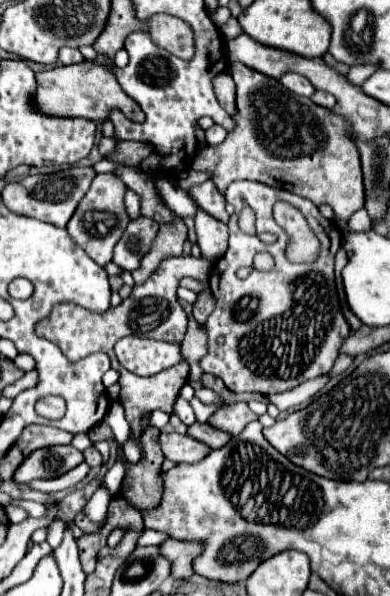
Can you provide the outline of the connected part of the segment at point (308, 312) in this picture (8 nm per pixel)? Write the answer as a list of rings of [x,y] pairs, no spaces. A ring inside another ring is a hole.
[[[237,180],[237,182],[233,182],[233,184],[227,188],[225,198],[227,198],[227,202],[229,202],[229,204],[233,204],[233,206],[235,206],[235,214],[233,214],[233,216],[231,216],[231,220],[229,220],[229,248],[227,248],[227,252],[225,252],[225,254],[223,254],[223,256],[215,262],[213,272],[211,272],[211,278],[209,278],[209,286],[211,286],[211,290],[213,290],[215,298],[217,298],[217,306],[215,306],[213,314],[207,318],[207,322],[205,322],[205,326],[203,326],[203,328],[205,328],[205,332],[207,332],[207,350],[209,350],[209,352],[207,352],[207,356],[205,356],[205,358],[201,358],[201,360],[199,360],[199,366],[201,366],[201,370],[203,370],[203,372],[207,372],[207,374],[213,374],[213,376],[221,378],[221,380],[225,382],[225,386],[227,386],[231,392],[261,392],[261,394],[275,394],[275,392],[293,390],[295,386],[299,386],[299,384],[301,384],[301,382],[305,382],[305,380],[317,378],[317,376],[321,376],[321,374],[327,374],[327,372],[331,370],[331,366],[333,366],[335,358],[337,358],[337,352],[339,352],[341,342],[343,342],[343,340],[345,340],[345,336],[349,334],[349,326],[347,326],[347,322],[345,322],[345,318],[343,318],[343,314],[341,314],[339,302],[337,302],[337,290],[335,290],[335,278],[333,278],[333,258],[335,258],[337,250],[341,248],[341,238],[343,238],[343,234],[341,234],[341,230],[339,230],[339,228],[333,228],[333,222],[331,222],[331,220],[325,220],[325,218],[323,218],[323,222],[321,222],[321,212],[319,212],[319,210],[317,210],[317,206],[315,206],[313,202],[309,202],[307,198],[301,198],[301,196],[297,196],[297,194],[293,194],[293,192],[287,192],[287,190],[277,190],[277,188],[265,186],[265,184],[261,184],[261,182]],[[277,200],[285,200],[285,202],[293,204],[295,208],[299,208],[299,210],[305,214],[305,218],[309,218],[309,226],[311,226],[311,228],[315,228],[315,232],[317,232],[317,228],[321,228],[321,230],[319,230],[319,234],[321,234],[323,252],[321,252],[321,256],[317,258],[317,262],[315,262],[315,264],[291,264],[291,262],[285,258],[287,234],[285,234],[285,232],[283,232],[283,228],[281,228],[281,226],[273,220],[273,212],[271,212],[273,204],[275,204]],[[243,202],[247,202],[247,204],[255,210],[255,214],[257,214],[257,234],[255,234],[255,236],[243,234],[243,232],[239,230],[239,226],[237,226],[237,216],[239,216],[239,212],[241,212],[241,208],[243,208]],[[263,232],[277,234],[277,240],[275,240],[275,242],[271,242],[271,244],[265,244],[265,242],[259,238],[259,234],[263,234]],[[257,252],[269,252],[269,254],[273,256],[275,266],[273,266],[269,272],[265,272],[265,270],[257,270],[257,268],[253,266],[253,258],[255,258],[255,254],[257,254]],[[243,266],[251,268],[251,274],[249,274],[245,280],[239,280],[239,278],[235,276],[235,272],[237,272],[239,268],[243,268]]]

